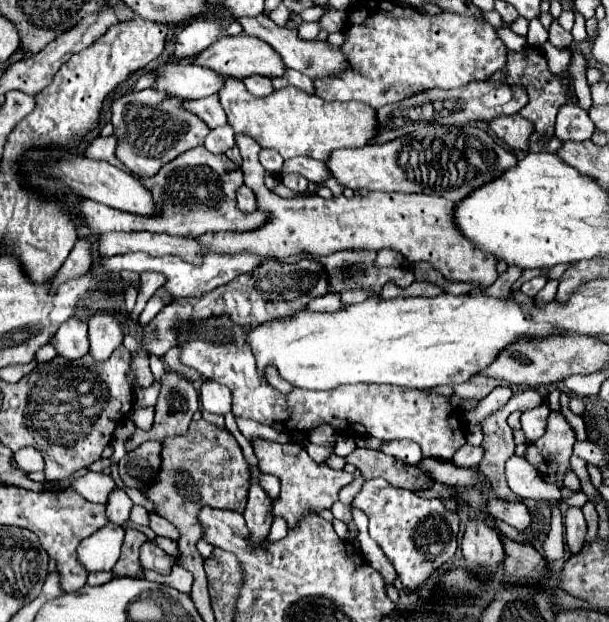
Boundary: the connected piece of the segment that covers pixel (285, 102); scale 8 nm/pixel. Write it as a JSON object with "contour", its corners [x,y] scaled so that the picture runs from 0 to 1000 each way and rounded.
{"contour":[[[371,125],[358,154],[388,215],[417,222],[430,238],[456,241],[466,257],[483,251],[539,257],[555,238],[601,235],[621,219],[617,177],[594,164],[532,164],[525,154],[502,151],[483,138],[453,145],[437,158],[420,158],[388,125]]]}

